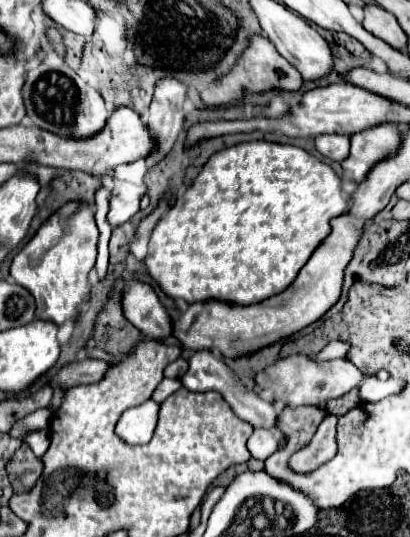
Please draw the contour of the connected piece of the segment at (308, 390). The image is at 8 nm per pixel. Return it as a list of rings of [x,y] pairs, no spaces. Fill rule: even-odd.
[[[291,356],[285,360],[277,360],[271,368],[259,372],[255,376],[255,382],[259,388],[269,388],[275,392],[275,400],[287,404],[287,406],[323,406],[329,398],[339,398],[345,392],[359,388],[359,396],[363,402],[377,402],[391,394],[391,380],[381,382],[377,378],[363,376],[349,360],[337,358],[329,362],[313,362],[313,356]]]

